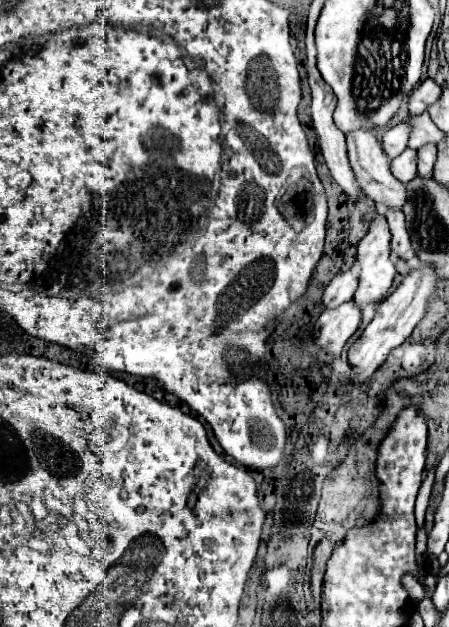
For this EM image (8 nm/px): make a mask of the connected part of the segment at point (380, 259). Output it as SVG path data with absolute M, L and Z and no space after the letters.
M376 212L368 234L358 244L360 284L354 294L356 304L364 310L372 302L382 302L394 282L396 268L390 262L390 230L386 218Z

